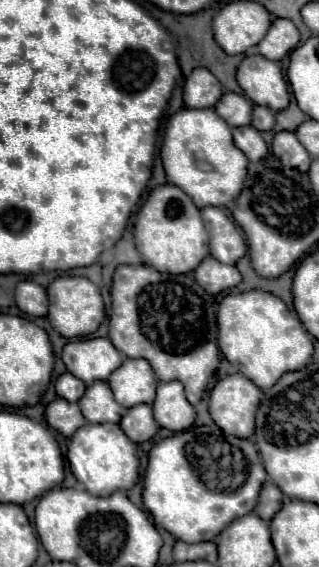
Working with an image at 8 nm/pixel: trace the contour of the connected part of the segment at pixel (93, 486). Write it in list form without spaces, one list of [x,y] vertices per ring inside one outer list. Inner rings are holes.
[[[86,424],[76,430],[68,444],[68,462],[78,482],[94,496],[110,496],[112,492],[128,492],[138,482],[136,444],[126,438],[118,424]]]

